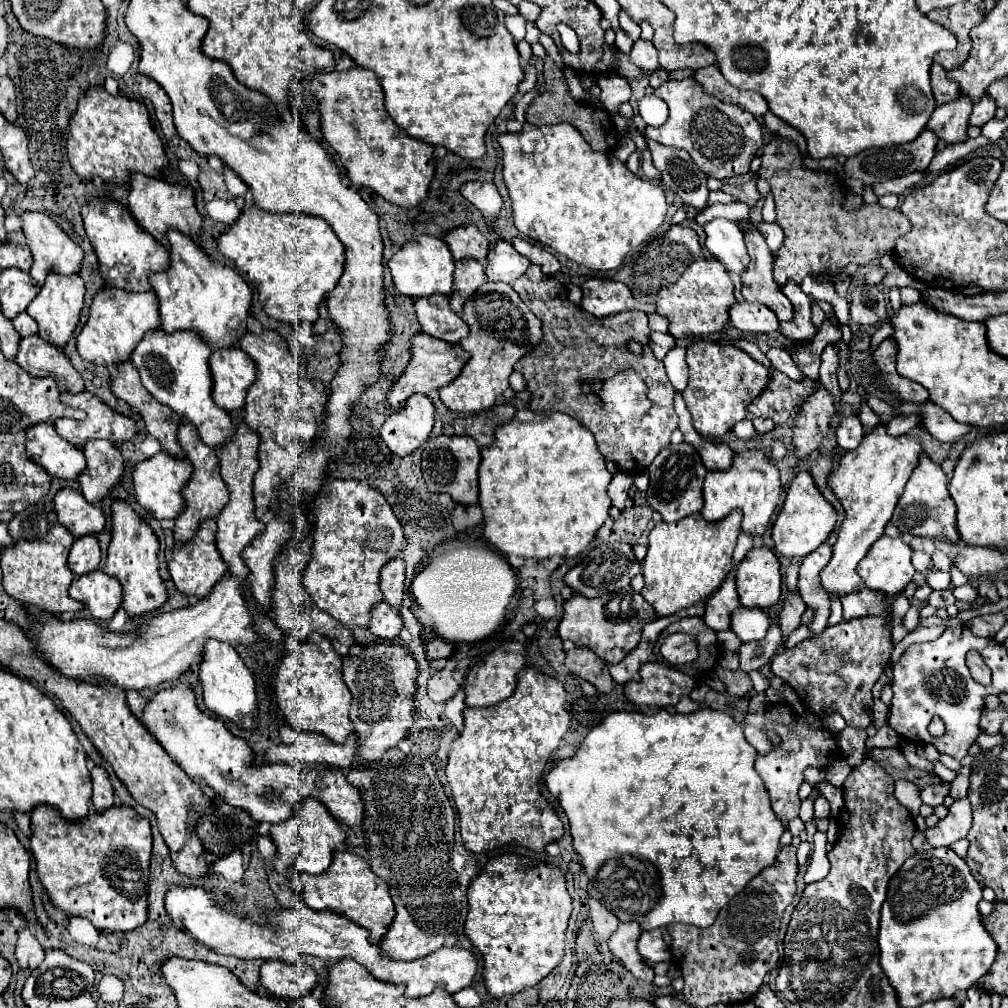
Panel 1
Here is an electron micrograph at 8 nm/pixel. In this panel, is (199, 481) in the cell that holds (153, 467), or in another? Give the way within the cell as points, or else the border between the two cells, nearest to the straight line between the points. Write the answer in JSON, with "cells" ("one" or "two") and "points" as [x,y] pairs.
{"cells":"two","points":[[174,519],[184,509],[185,500],[181,495],[182,488],[188,483],[193,472],[192,463],[183,456]]}

